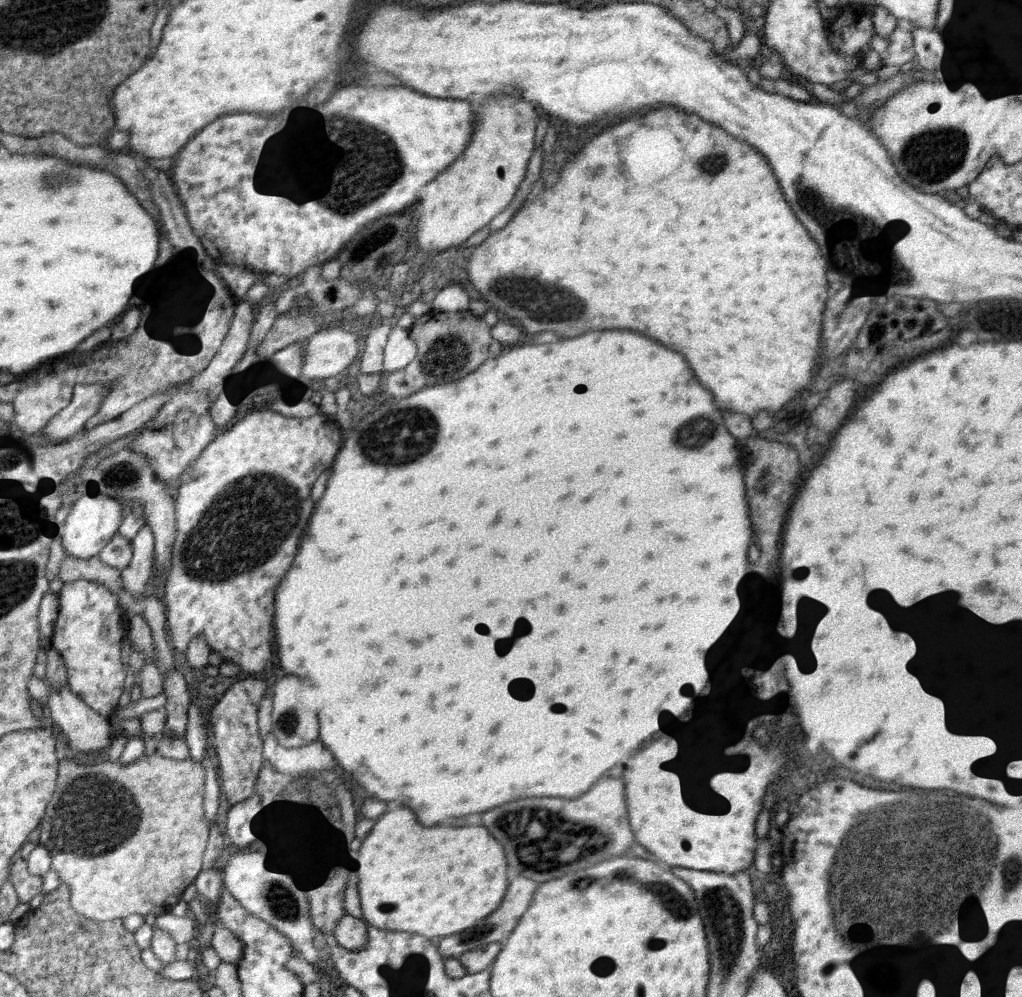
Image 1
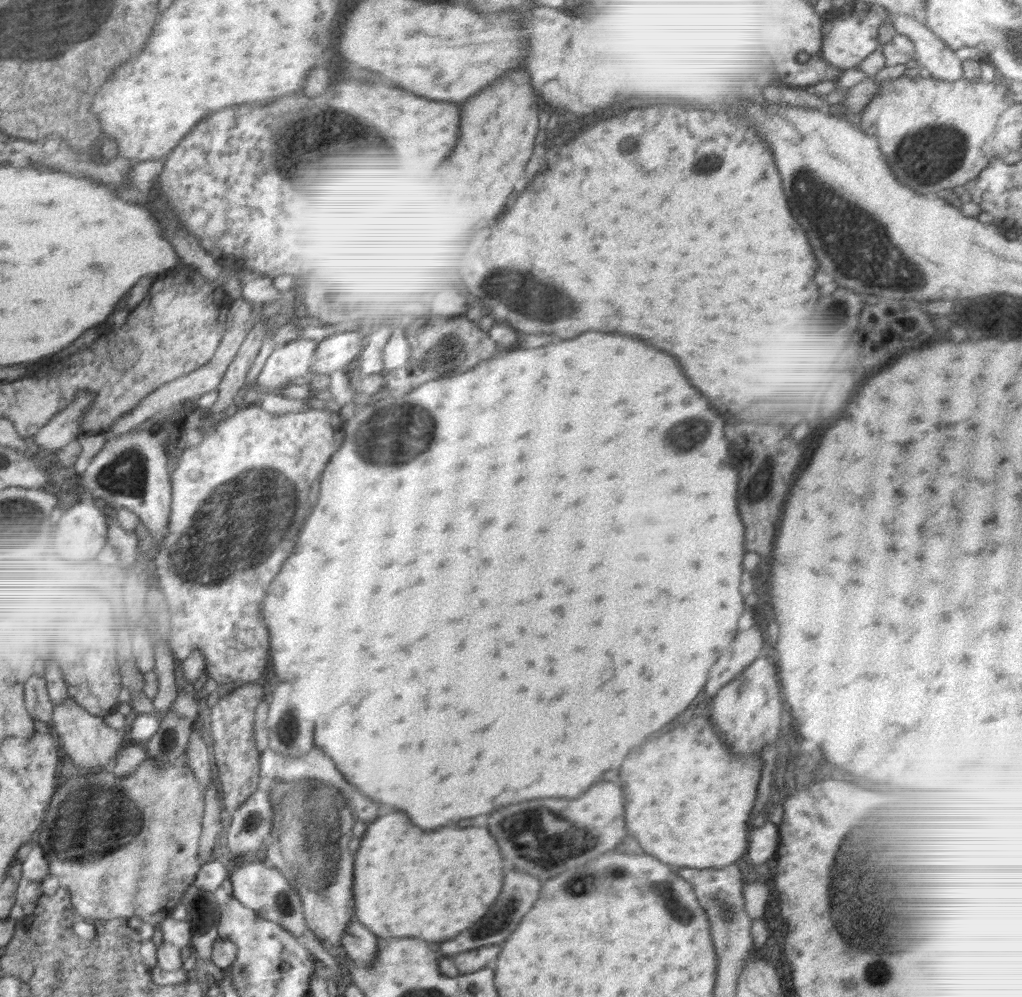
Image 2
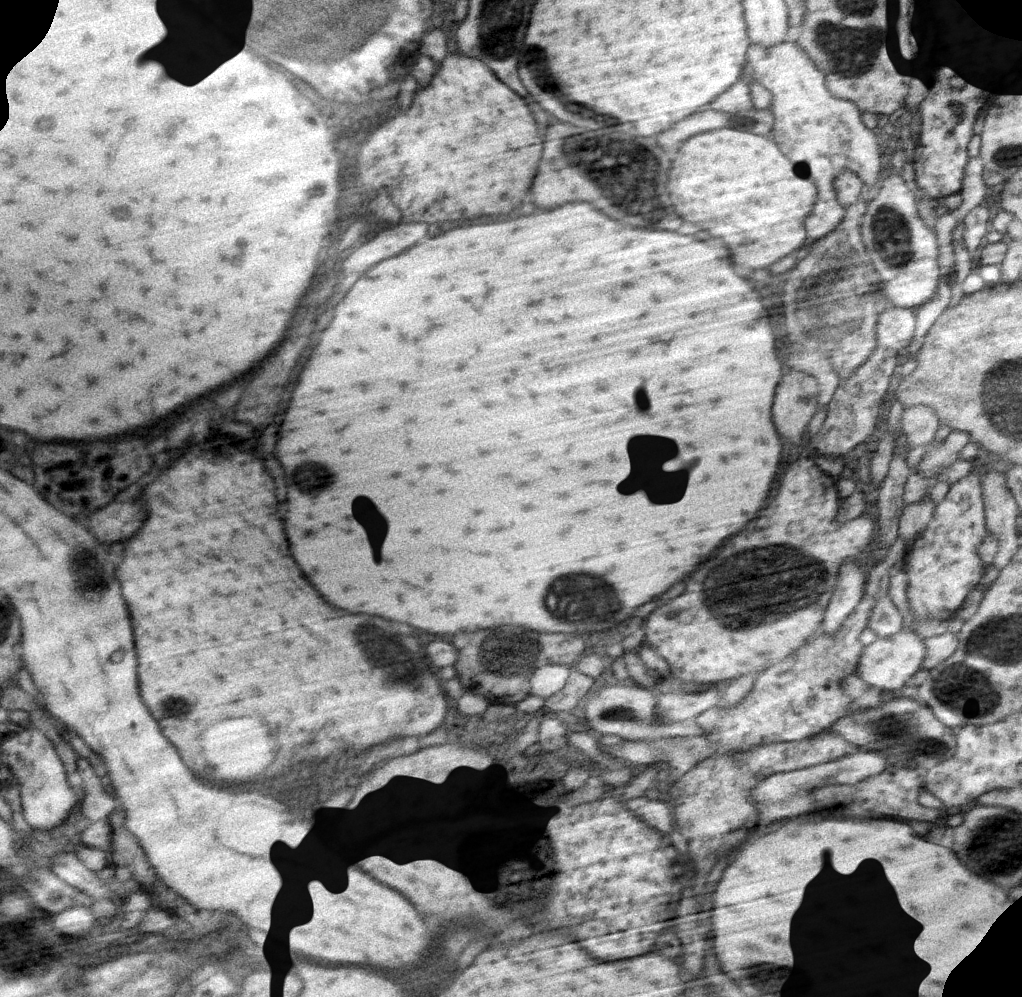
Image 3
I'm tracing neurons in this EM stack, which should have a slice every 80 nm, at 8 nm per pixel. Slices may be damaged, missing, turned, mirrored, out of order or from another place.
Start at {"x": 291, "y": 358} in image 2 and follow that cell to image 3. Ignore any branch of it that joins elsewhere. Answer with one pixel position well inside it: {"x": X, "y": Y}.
{"x": 672, "y": 707}

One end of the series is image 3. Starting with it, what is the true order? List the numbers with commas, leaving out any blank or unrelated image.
3, 1, 2

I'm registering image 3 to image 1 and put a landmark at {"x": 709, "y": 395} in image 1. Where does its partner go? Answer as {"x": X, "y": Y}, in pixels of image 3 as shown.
{"x": 288, "y": 506}

